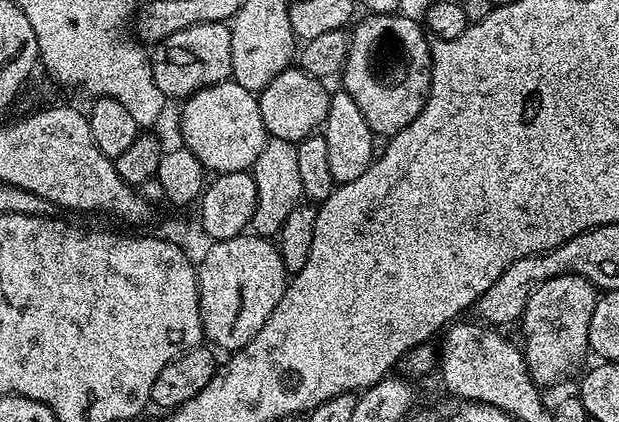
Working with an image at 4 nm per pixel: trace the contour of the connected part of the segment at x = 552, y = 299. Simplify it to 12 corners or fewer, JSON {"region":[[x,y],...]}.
{"region":[[572,274],[527,298],[519,329],[538,386],[590,351],[599,290]]}

